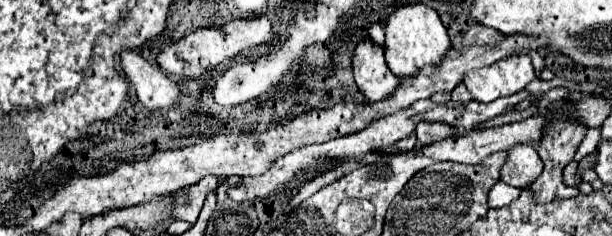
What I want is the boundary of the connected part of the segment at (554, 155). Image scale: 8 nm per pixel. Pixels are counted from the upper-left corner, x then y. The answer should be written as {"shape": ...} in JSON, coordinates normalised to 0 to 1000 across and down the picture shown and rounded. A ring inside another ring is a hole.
{"shape":[[[936,415],[930,424],[920,424],[917,441],[900,441],[894,449],[887,475],[891,492],[897,500],[891,551],[887,551],[887,585],[881,593],[881,610],[874,619],[881,669],[887,678],[887,737],[868,780],[871,814],[874,814],[874,847],[881,856],[900,856],[900,847],[910,847],[910,839],[930,839],[930,831],[943,831],[946,805],[943,797],[933,797],[920,771],[920,712],[936,678],[936,653],[943,644],[959,542],[949,508],[943,508],[940,492],[933,492],[920,441],[930,441],[936,432]]]}

